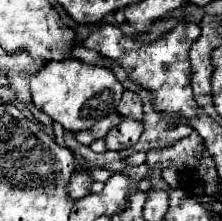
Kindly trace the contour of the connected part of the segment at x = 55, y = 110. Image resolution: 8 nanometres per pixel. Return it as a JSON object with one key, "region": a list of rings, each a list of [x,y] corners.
{"region":[[[65,58],[59,62],[49,62],[41,72],[31,78],[31,96],[35,108],[51,116],[65,130],[81,132],[89,130],[95,122],[113,114],[121,100],[123,86],[115,74],[101,66],[85,64],[77,58]]]}

